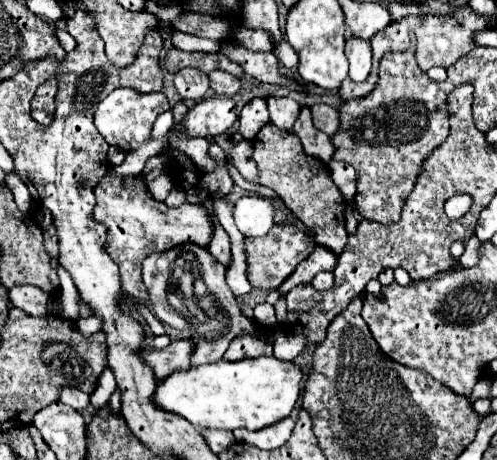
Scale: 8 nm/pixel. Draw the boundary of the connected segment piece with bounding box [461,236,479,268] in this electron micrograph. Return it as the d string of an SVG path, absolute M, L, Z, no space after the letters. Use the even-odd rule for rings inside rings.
M475 236L467 242L467 246L465 246L465 252L461 254L461 266L463 268L471 268L471 266L475 266L475 242L479 242Z

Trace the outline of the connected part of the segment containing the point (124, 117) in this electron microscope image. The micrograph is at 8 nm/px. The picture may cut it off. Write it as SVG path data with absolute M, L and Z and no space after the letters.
M117 88L107 98L101 100L101 104L95 110L95 126L99 128L101 136L111 144L121 148L123 152L133 152L141 148L151 132L155 118L167 110L167 98L163 92L155 94L137 94L137 90L129 88Z

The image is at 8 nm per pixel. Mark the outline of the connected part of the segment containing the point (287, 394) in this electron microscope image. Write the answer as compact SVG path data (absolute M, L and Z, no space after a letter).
M261 356L253 360L225 362L177 370L161 380L155 392L155 404L163 410L183 416L197 428L221 430L261 430L287 418L301 396L301 382L305 380L301 366L293 362L279 362L275 356Z

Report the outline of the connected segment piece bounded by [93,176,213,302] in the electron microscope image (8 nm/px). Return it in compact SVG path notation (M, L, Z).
M139 176L103 178L103 184L97 184L93 194L97 198L95 220L107 228L107 254L119 266L123 292L135 300L147 300L147 290L141 278L141 264L149 254L155 250L163 252L185 242L195 242L199 246L209 244L213 224L203 206L183 204L179 208L169 208L165 202L157 202L149 194Z

